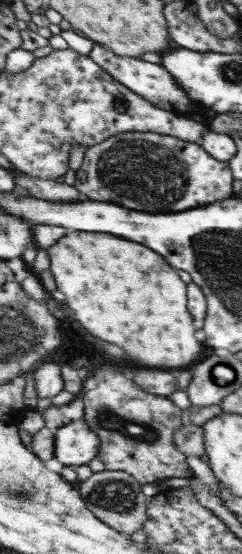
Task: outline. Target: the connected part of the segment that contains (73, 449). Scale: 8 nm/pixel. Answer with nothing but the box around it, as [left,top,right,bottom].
[55,417,102,466]

